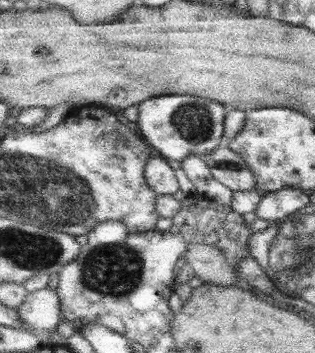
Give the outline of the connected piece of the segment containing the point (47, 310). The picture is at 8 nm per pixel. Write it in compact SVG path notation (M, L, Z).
M40 289L29 292L28 300L17 308L21 314L21 320L27 324L25 329L37 335L45 333L45 330L53 330L61 323L63 308L61 308L61 296L57 289Z

